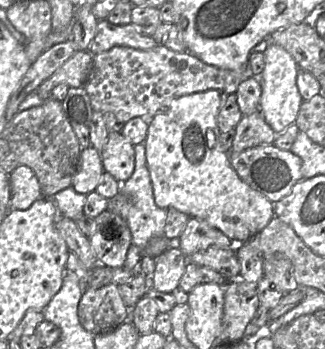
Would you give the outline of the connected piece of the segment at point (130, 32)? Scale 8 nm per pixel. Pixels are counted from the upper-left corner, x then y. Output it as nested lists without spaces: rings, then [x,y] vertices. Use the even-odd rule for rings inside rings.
[[[106,19],[99,20],[89,51],[95,55],[114,46],[150,50],[157,46],[157,42],[152,36],[139,32],[131,23],[128,25],[115,25]]]

